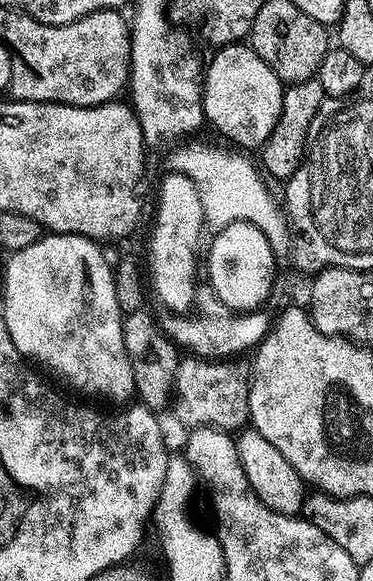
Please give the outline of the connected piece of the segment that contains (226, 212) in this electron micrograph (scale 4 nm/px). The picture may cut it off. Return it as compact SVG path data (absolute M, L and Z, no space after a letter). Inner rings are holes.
M205 139L201 145L193 147L189 161L191 165L189 163L181 165L183 169L193 171L190 178L196 183L200 193L206 220L211 223L215 221L219 227L225 226L230 220L250 221L264 231L273 250L281 251L281 243L290 248L292 235L290 222L280 206L273 208L275 201L265 185L266 180L260 170L257 167L257 170L255 169L246 158L248 157L246 154L225 147Z

